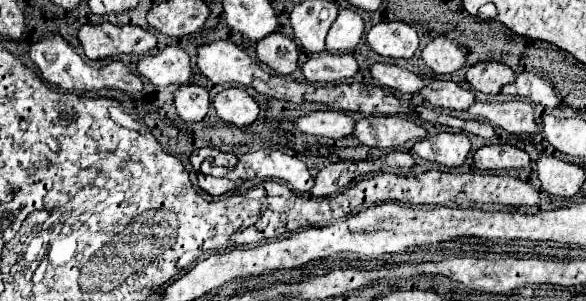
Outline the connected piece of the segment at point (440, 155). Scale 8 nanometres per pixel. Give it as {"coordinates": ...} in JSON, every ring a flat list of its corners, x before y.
{"coordinates":[[438,132,428,140,420,140,414,144,414,152,440,166,456,168,462,166,470,154,470,140,466,134,452,134,452,132]]}

